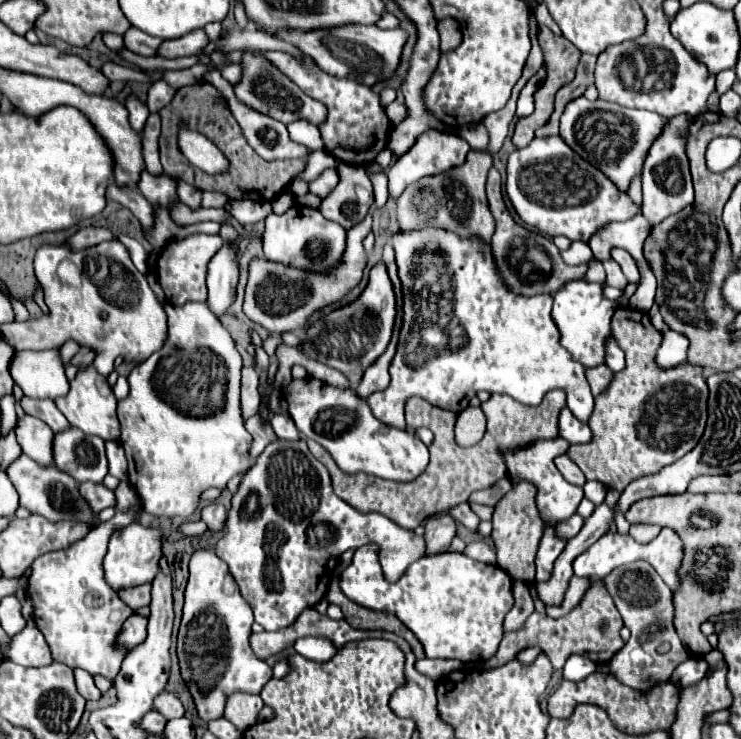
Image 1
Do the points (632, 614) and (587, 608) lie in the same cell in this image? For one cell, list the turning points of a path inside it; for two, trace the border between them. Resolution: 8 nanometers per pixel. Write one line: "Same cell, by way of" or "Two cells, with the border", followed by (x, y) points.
Two cells, with the border (604, 579), (606, 591), (609, 591), (609, 594), (613, 597), (615, 606), (617, 607), (619, 614), (621, 614), (622, 616), (625, 630)

